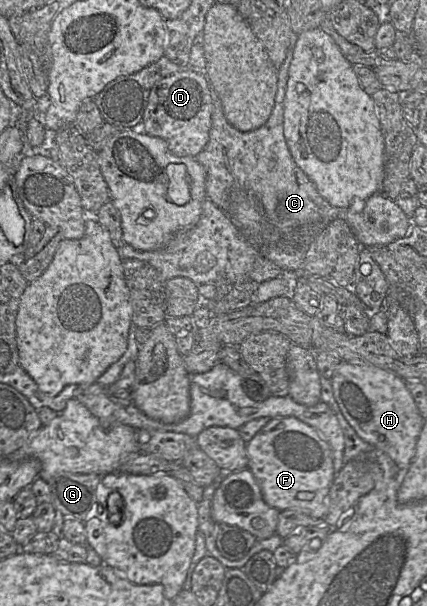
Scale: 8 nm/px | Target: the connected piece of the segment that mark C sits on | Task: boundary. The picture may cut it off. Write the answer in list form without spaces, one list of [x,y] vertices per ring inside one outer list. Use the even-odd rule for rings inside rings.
[[[297,34],[291,35],[286,59],[277,73],[277,90],[273,109],[266,123],[258,129],[250,132],[235,129],[227,121],[217,93],[210,87],[213,109],[209,140],[195,157],[205,170],[207,198],[226,214],[236,193],[251,193],[258,199],[269,222],[286,239],[289,239],[286,249],[266,249],[260,254],[285,273],[301,273],[305,248],[309,242],[326,224],[336,218],[344,217],[343,210],[329,204],[314,183],[296,165],[284,138],[284,99],[289,66],[297,37]]]

